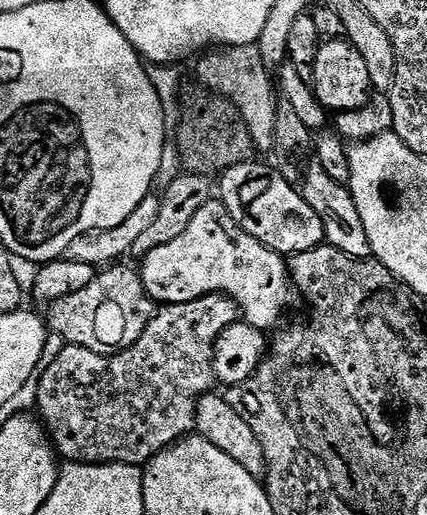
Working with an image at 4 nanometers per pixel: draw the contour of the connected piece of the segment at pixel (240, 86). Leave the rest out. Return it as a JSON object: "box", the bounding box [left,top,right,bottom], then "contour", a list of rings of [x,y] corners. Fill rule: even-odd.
{"box":[195,44,277,154],"contour":[[[255,44],[232,48],[219,46],[200,55],[198,60],[199,65],[195,68],[196,74],[199,75],[198,83],[209,91],[217,93],[218,96],[230,100],[249,126],[252,145],[258,151],[260,148],[263,154],[270,153],[273,146],[273,118],[277,95],[275,96],[275,88],[271,85],[272,73],[265,66],[258,47]]]}

